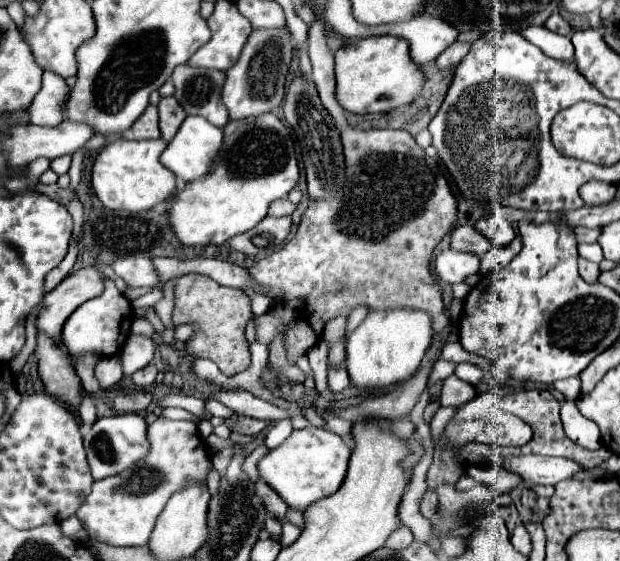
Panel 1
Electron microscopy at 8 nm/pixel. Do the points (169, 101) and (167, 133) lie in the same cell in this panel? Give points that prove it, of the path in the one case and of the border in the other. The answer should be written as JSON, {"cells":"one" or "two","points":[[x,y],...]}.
{"cells":"one","points":[[165,117]]}

